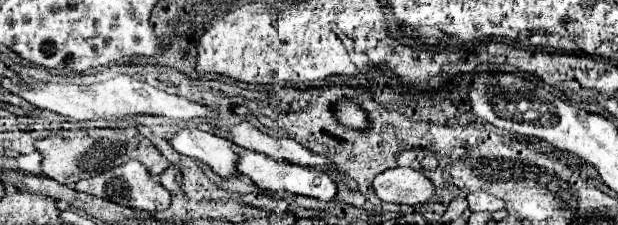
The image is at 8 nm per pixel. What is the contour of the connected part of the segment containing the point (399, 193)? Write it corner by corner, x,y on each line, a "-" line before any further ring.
390,168
374,178
374,190
380,200
418,206
428,202
436,192
432,180
414,168

